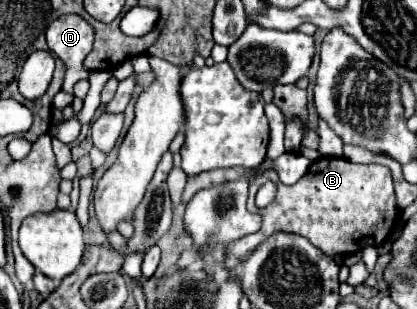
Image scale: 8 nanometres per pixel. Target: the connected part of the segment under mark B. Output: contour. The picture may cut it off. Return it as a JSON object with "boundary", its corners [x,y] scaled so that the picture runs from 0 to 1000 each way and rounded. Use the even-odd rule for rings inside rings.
{"boundary":[[[767,508],[748,528],[743,553],[705,599],[681,599],[667,586],[667,566],[657,547],[585,547],[585,540],[556,540],[556,547],[518,547],[499,560],[480,560],[460,579],[451,579],[446,625],[470,625],[484,605],[508,605],[547,586],[566,586],[595,573],[600,618],[595,650],[609,689],[628,702],[628,735],[590,761],[580,773],[566,773],[542,793],[542,841],[549,864],[561,864],[576,832],[595,825],[595,812],[609,812],[624,780],[633,780],[643,761],[662,748],[691,748],[729,761],[743,786],[753,786],[767,812],[777,812],[787,832],[796,825],[839,825],[854,819],[882,793],[916,793],[916,780],[930,767],[950,702],[954,670],[945,657],[945,605],[940,605],[940,566],[930,540],[921,534],[859,534],[835,515],[787,515]],[[657,586],[667,599],[667,638],[633,676],[619,676],[609,663],[614,618],[638,592]]]}

